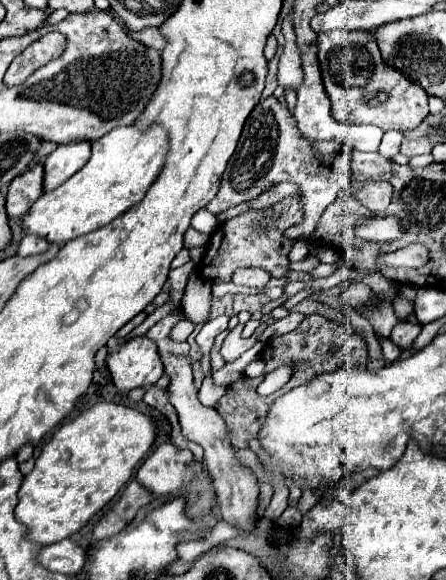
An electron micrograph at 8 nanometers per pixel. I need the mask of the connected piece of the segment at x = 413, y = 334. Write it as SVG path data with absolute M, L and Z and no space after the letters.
M400 323L400 325L396 325L396 327L392 329L390 339L392 339L398 347L402 347L402 349L410 349L410 345L412 345L412 341L418 337L420 329L422 329L422 325Z

